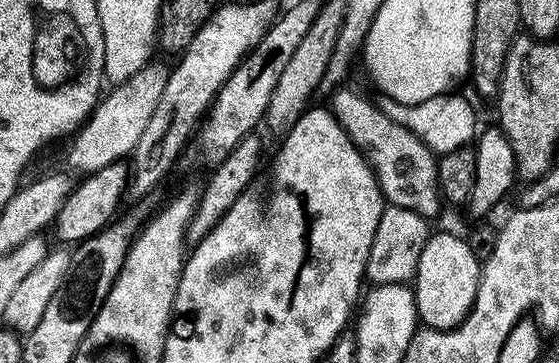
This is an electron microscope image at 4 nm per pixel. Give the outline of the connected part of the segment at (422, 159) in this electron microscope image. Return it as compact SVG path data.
M342 86L332 93L331 111L341 123L351 142L373 167L381 187L381 195L389 204L403 206L403 210L415 210L415 214L434 218L443 209L441 189L437 186L438 157L418 136L411 134L399 122L391 119L380 106L372 104L365 96Z

